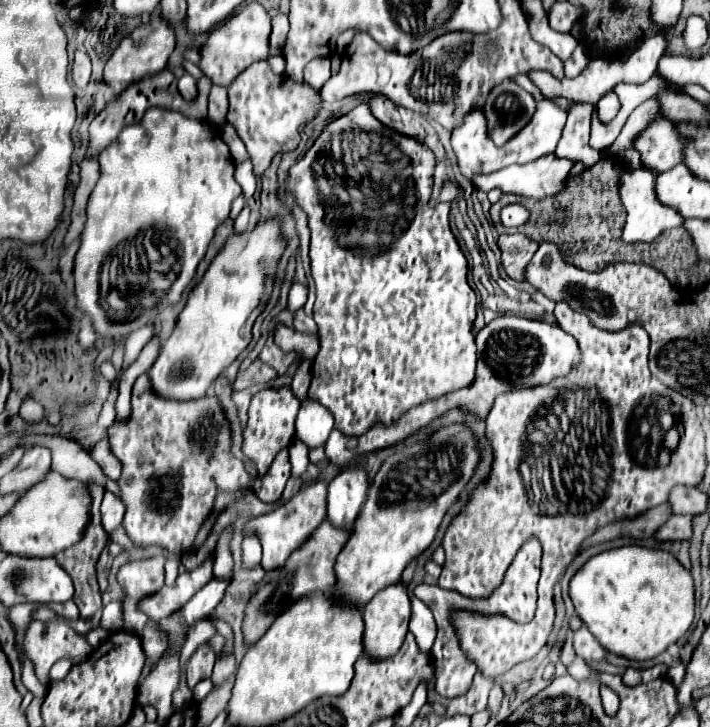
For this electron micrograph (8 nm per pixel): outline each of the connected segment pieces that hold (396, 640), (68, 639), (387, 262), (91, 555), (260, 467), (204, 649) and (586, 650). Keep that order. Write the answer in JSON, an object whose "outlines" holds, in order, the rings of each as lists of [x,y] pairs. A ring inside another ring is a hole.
{"outlines":[[[[403,582],[387,586],[383,592],[379,592],[373,600],[369,600],[363,608],[363,620],[365,620],[365,632],[363,632],[363,654],[369,660],[381,660],[387,656],[397,654],[397,650],[403,644],[403,638],[407,634],[407,622],[411,616],[411,602],[409,594]]],[[[55,620],[53,628],[29,628],[25,638],[25,650],[35,664],[37,678],[45,686],[49,684],[49,668],[57,660],[67,658],[75,662],[85,662],[91,656],[91,644],[65,620]]],[[[359,104],[349,114],[331,120],[323,128],[319,138],[313,142],[313,146],[291,166],[291,170],[287,174],[289,192],[295,196],[297,206],[307,214],[307,222],[309,222],[309,230],[311,230],[311,252],[309,252],[311,274],[313,274],[313,280],[317,286],[317,302],[313,307],[313,320],[317,322],[317,328],[319,328],[317,336],[319,336],[321,348],[313,360],[313,376],[315,378],[311,378],[308,396],[321,400],[321,404],[333,412],[335,428],[339,432],[343,432],[345,436],[361,436],[367,430],[371,430],[371,426],[377,426],[377,424],[389,426],[389,424],[397,422],[401,418],[401,414],[405,414],[413,406],[419,406],[421,402],[429,402],[429,400],[435,400],[449,392],[467,387],[475,378],[478,353],[475,338],[471,334],[471,326],[475,320],[477,294],[467,282],[467,258],[449,226],[451,202],[441,202],[441,204],[437,204],[437,208],[427,206],[429,196],[431,196],[431,186],[433,186],[433,166],[435,166],[435,154],[433,154],[433,150],[429,150],[425,146],[425,142],[385,126],[371,114],[369,104]],[[313,166],[321,166],[321,186],[317,184],[319,178],[317,178],[317,172],[313,170]],[[349,344],[357,346],[357,350],[359,350],[359,362],[353,368],[345,368],[339,360],[343,348],[347,348]]],[[[89,484],[89,494],[91,494],[91,520],[89,520],[89,524],[87,524],[87,528],[83,532],[83,538],[77,544],[73,544],[69,550],[63,550],[63,552],[55,554],[57,562],[67,570],[67,574],[73,580],[73,586],[75,586],[73,600],[79,606],[81,618],[91,618],[97,610],[101,610],[101,590],[99,590],[99,584],[97,584],[97,578],[95,578],[95,564],[97,564],[99,554],[103,552],[105,544],[107,544],[107,532],[103,530],[100,512],[103,492],[105,492],[103,486]]],[[[290,386],[281,388],[265,388],[253,394],[249,404],[249,420],[243,428],[243,446],[241,452],[255,464],[259,476],[263,476],[277,452],[289,446],[295,435],[295,420],[301,402],[295,397]]],[[[203,644],[189,660],[187,664],[187,684],[189,688],[195,688],[195,684],[203,678],[209,678],[211,676],[211,670],[213,670],[213,664],[217,660],[217,654],[207,646]]],[[[581,626],[581,628],[575,632],[573,644],[575,644],[577,656],[581,656],[581,658],[587,660],[587,662],[601,662],[601,660],[605,660],[605,656],[609,654],[609,652],[599,644],[599,640],[589,632],[589,628],[585,628],[585,626]]]]}

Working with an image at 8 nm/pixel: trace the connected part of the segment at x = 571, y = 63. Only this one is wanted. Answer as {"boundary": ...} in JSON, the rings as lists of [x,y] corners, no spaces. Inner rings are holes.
{"boundary":[[[580,44],[573,52],[573,56],[571,56],[569,60],[565,60],[565,77],[577,77],[577,74],[581,74],[581,70],[585,70],[589,61],[589,55],[585,52],[585,48]]]}

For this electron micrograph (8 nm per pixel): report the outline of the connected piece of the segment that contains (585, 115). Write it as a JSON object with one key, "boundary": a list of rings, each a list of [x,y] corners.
{"boundary":[[[575,104],[567,116],[567,124],[563,128],[563,136],[557,144],[555,154],[559,158],[569,158],[573,162],[583,162],[587,168],[607,158],[607,152],[597,152],[589,146],[589,130],[591,130],[591,104]]]}

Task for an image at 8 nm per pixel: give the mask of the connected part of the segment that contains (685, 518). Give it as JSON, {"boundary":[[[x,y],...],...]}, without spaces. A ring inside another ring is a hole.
{"boundary":[[[681,514],[681,516],[671,516],[667,524],[659,528],[655,534],[657,540],[691,540],[693,536],[693,516],[691,514]]]}

